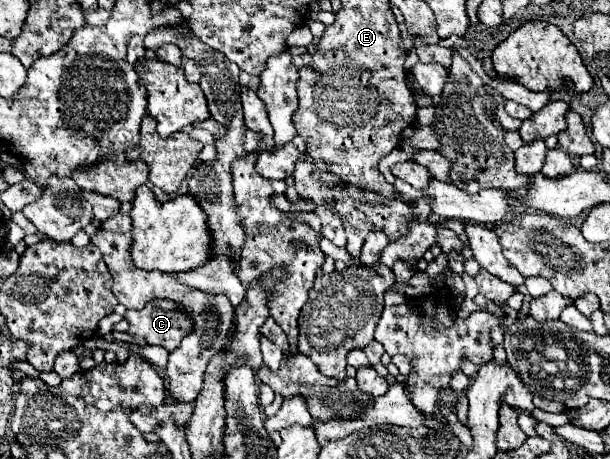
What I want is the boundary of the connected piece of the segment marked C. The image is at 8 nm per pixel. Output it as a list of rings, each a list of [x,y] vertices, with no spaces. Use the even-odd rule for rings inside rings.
[[[154,299],[150,303],[146,303],[146,307],[140,311],[128,311],[124,315],[124,319],[130,323],[130,329],[128,329],[130,335],[140,335],[146,343],[160,345],[168,351],[178,349],[180,341],[188,333],[192,333],[192,317],[188,317],[188,313],[184,309],[180,309],[180,305],[176,305],[168,299]]]

